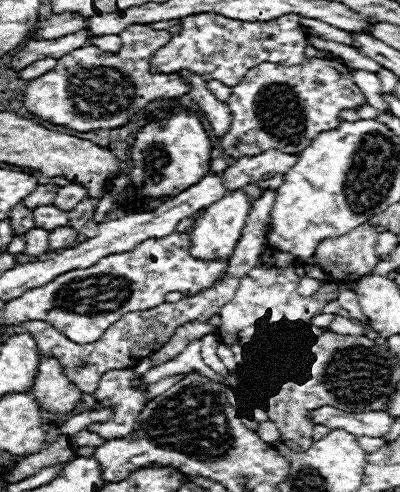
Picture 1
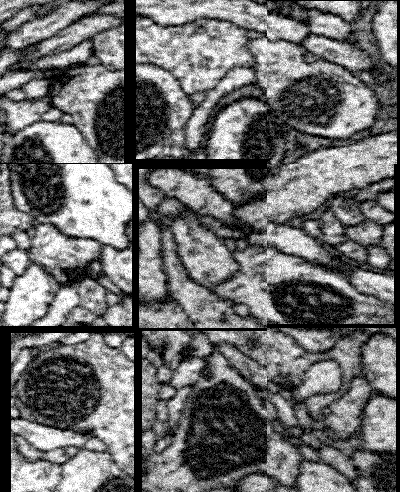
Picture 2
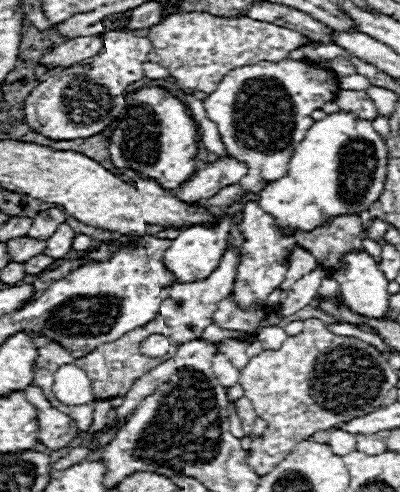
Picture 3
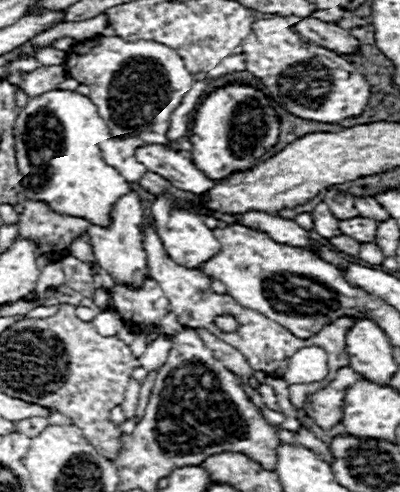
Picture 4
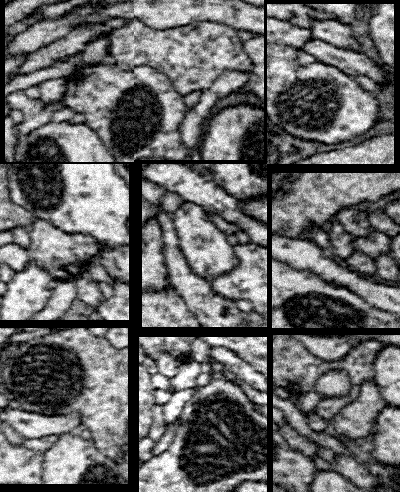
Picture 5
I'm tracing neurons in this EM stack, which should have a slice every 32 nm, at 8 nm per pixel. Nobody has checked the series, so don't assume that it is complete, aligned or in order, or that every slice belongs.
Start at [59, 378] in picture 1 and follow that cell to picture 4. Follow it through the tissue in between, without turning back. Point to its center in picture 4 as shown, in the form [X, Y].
[325, 406]

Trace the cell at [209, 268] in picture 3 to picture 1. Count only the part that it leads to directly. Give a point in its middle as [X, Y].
[216, 233]

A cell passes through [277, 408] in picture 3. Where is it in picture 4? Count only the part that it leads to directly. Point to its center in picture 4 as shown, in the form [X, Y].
[60, 363]

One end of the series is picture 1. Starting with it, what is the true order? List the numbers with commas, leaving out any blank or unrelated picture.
1, 5, 2, 4, 3

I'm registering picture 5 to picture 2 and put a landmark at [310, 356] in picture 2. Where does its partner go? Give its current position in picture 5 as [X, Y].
[321, 363]

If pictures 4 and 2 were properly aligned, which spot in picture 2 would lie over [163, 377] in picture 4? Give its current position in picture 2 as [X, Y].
[192, 398]

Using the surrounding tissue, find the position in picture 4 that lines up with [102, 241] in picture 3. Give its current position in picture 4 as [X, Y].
[284, 221]

